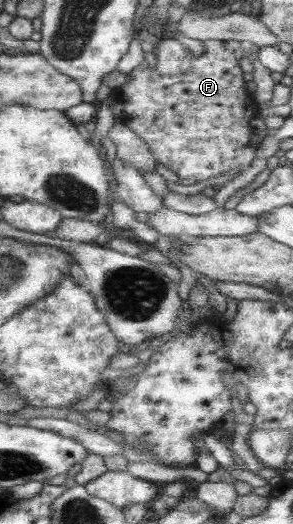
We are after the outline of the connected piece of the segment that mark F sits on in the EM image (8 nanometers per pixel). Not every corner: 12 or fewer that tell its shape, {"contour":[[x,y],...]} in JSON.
{"contour":[[240,43],[154,47],[116,89],[153,159],[197,182],[256,150]]}

